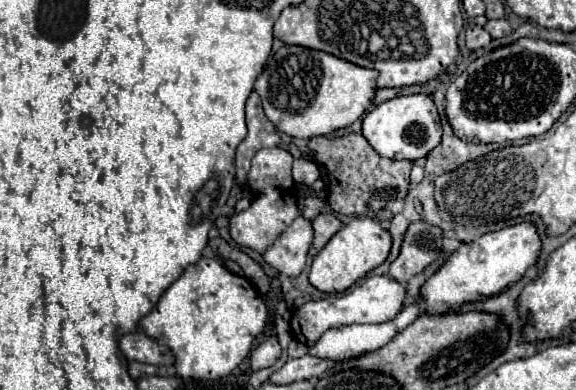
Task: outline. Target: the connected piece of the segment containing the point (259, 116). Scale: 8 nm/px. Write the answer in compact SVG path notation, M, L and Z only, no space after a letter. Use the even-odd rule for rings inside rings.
M251 92L251 96L247 98L245 122L247 122L247 136L235 150L235 168L237 168L239 182L245 180L251 166L251 158L257 150L281 144L281 138L277 136L275 126L269 122L269 118L261 108L261 100L257 92Z

